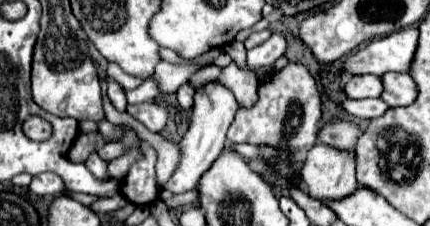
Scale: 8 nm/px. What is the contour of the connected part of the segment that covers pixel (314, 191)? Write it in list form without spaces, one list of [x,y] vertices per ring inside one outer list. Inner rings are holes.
[[[317,143],[307,153],[301,177],[309,195],[319,201],[347,197],[359,187],[355,181],[355,153]]]

